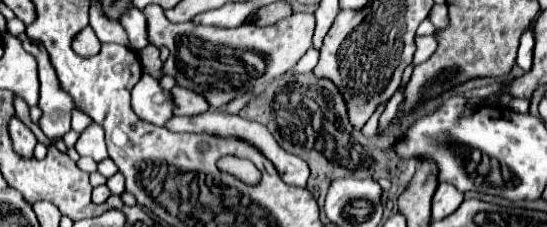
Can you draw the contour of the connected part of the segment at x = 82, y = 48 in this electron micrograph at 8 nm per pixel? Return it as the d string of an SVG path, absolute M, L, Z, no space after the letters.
M86 26L82 32L76 34L72 46L82 58L90 58L90 56L100 52L100 40L96 38L96 34L94 34L94 30L90 26Z

